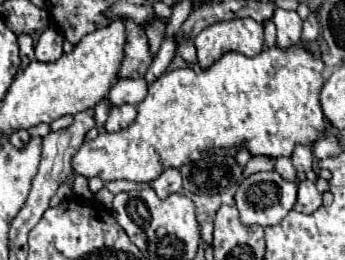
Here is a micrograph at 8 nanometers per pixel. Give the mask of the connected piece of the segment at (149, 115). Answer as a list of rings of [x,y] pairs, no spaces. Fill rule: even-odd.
[[[293,45],[287,51],[279,47],[265,49],[257,57],[245,57],[243,53],[225,53],[219,61],[201,73],[193,69],[175,69],[163,73],[149,85],[147,97],[137,105],[137,119],[115,133],[99,133],[95,139],[87,139],[73,157],[73,171],[87,179],[101,177],[107,181],[127,179],[135,183],[151,183],[167,167],[181,167],[197,161],[201,153],[223,147],[247,147],[251,155],[291,157],[295,143],[311,145],[321,137],[325,119],[321,115],[319,91],[323,87],[323,63],[313,57],[305,47]]]

